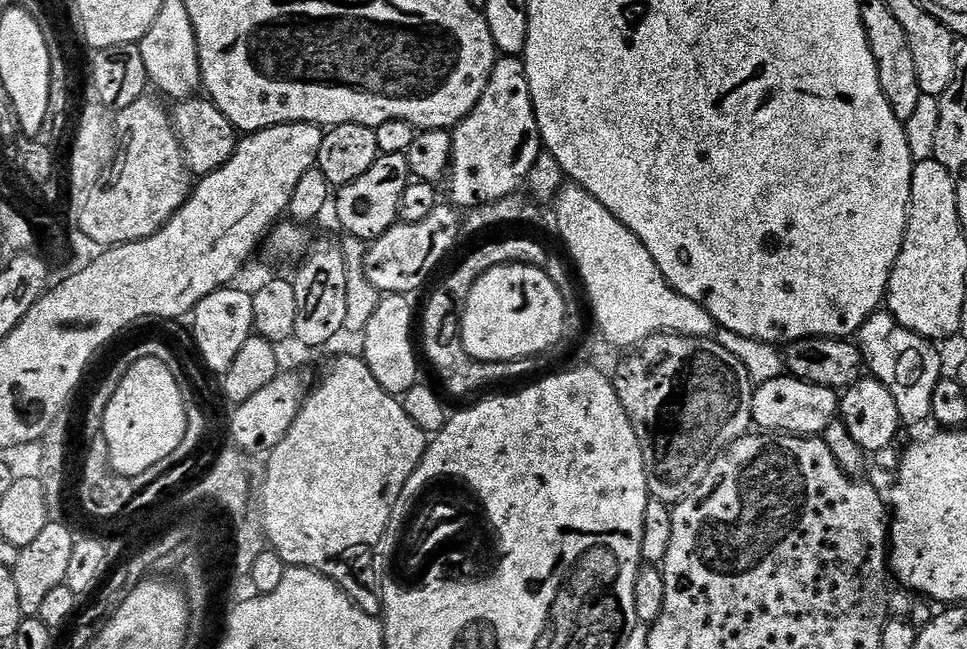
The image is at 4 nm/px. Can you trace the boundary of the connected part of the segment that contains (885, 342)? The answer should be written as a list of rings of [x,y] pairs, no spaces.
[[[877,310],[866,321],[858,333],[858,347],[869,372],[875,379],[882,381],[894,394],[894,402],[898,406],[901,425],[920,424],[932,420],[931,402],[934,388],[941,380],[940,356],[936,353],[937,345],[925,340],[923,336],[906,330],[892,313]]]

